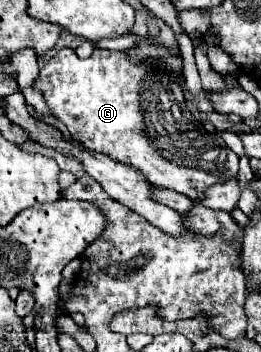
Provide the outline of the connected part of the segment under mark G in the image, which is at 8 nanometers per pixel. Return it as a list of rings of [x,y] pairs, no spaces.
[[[61,49],[39,73],[33,85],[47,101],[53,117],[63,121],[75,141],[91,151],[105,153],[111,159],[131,165],[151,185],[167,187],[187,195],[191,201],[205,197],[205,189],[237,177],[239,157],[225,145],[217,133],[207,133],[185,107],[183,89],[169,81],[165,73],[151,73],[151,65],[135,65],[123,51],[95,49],[89,59],[79,59],[73,49]]]

